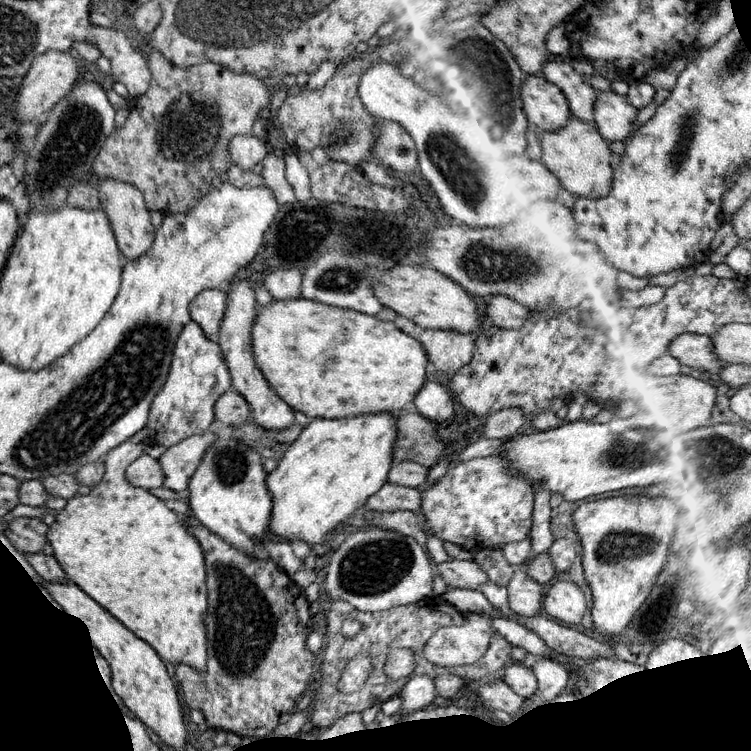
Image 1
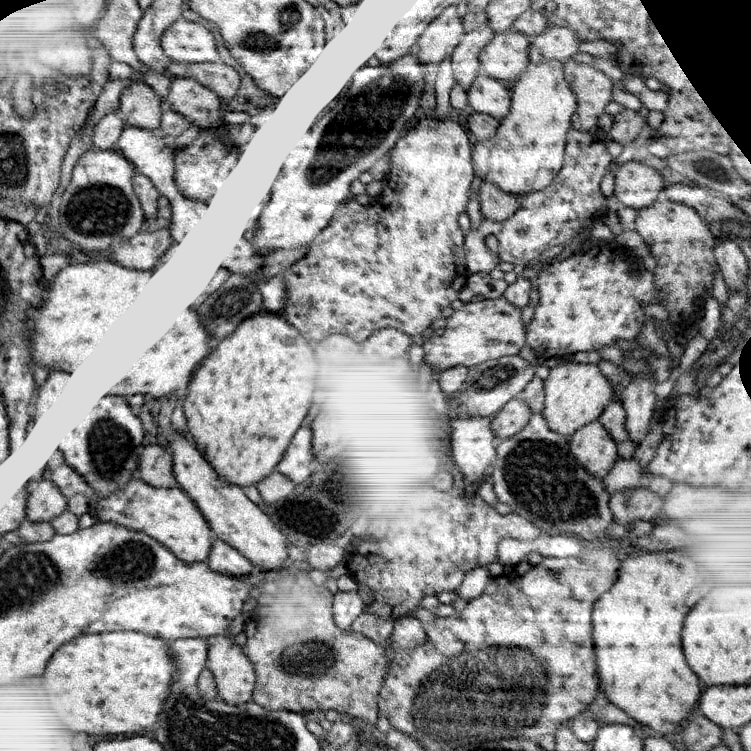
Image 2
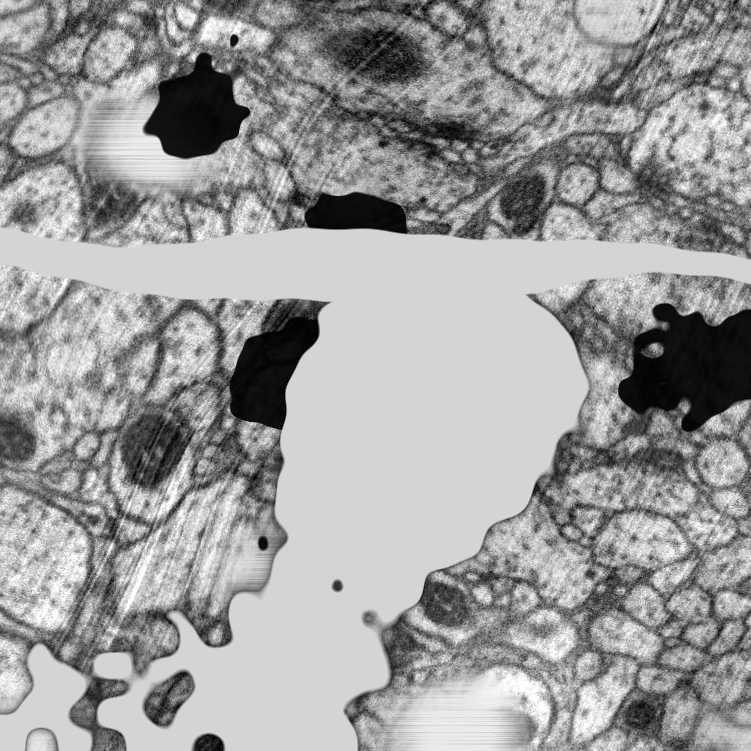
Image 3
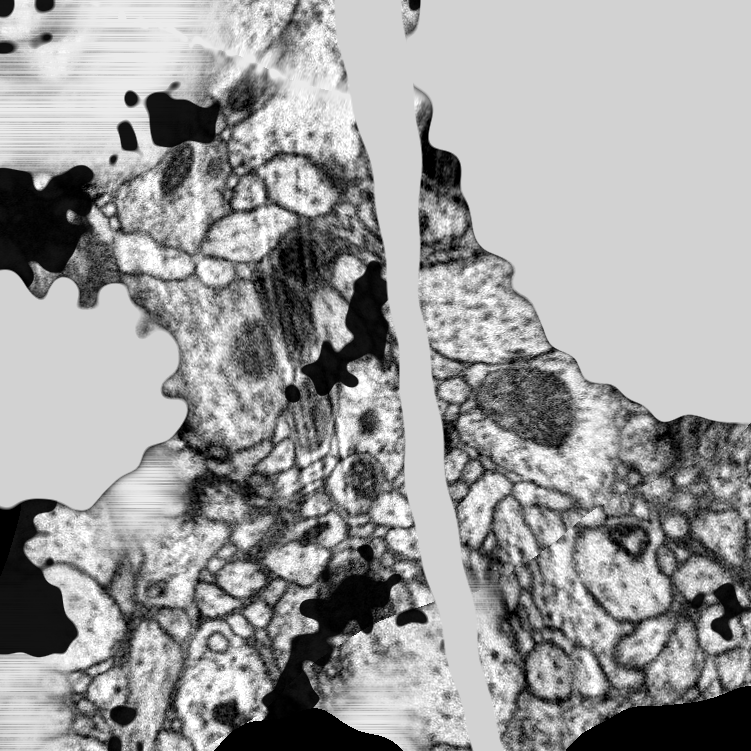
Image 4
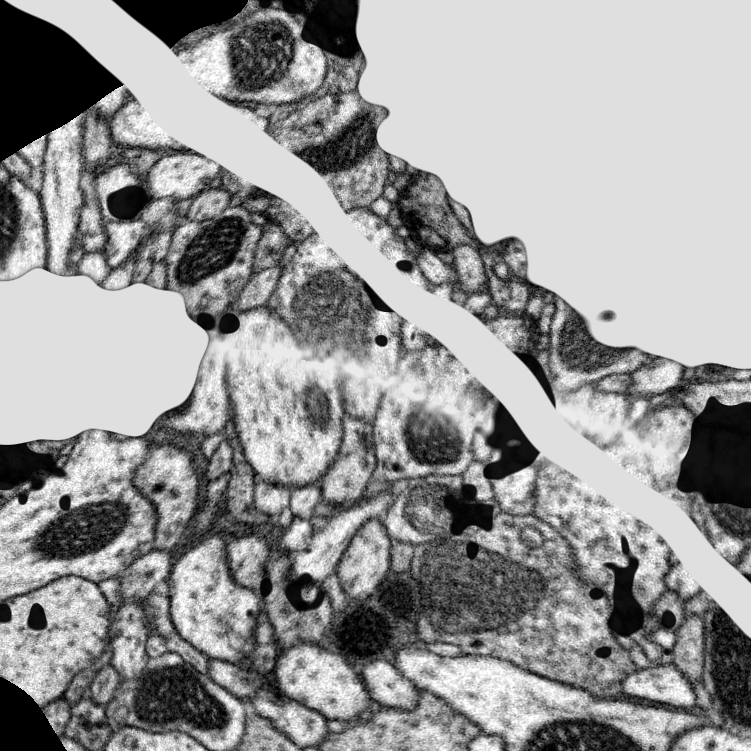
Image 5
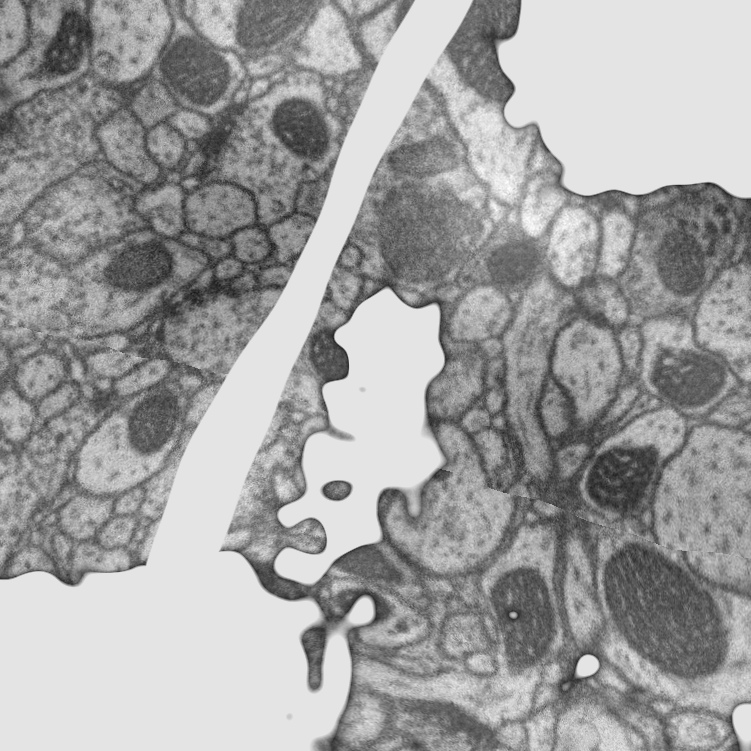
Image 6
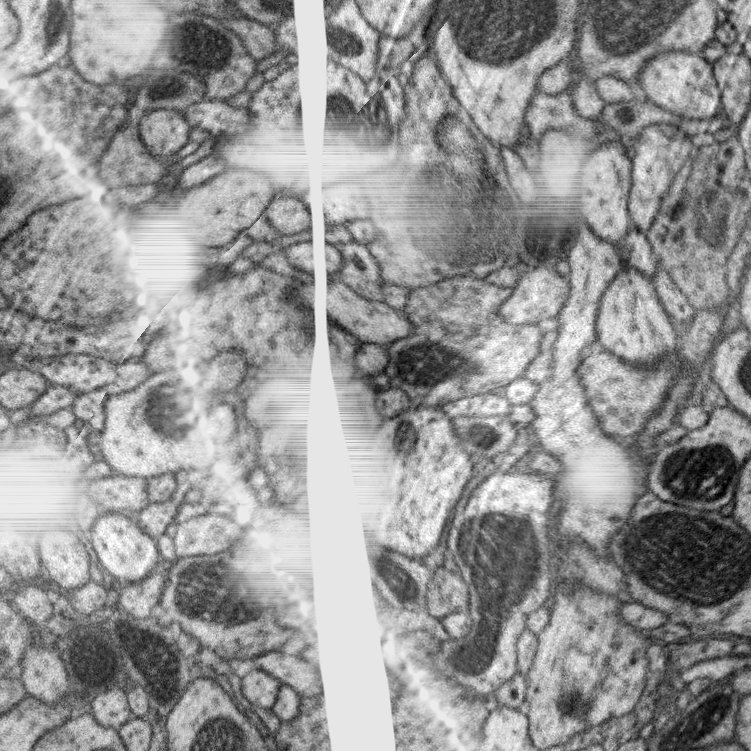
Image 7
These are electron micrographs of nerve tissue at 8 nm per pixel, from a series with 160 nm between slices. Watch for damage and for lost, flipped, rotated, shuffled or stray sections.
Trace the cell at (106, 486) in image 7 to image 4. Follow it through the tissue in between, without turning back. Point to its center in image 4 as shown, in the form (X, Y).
(679, 665)

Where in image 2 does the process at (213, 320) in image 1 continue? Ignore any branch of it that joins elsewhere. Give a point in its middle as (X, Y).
(224, 559)

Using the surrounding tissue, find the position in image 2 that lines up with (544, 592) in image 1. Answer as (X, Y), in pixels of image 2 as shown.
(184, 60)

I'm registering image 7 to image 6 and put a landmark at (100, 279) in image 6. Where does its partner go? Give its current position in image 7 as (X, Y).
(83, 317)

